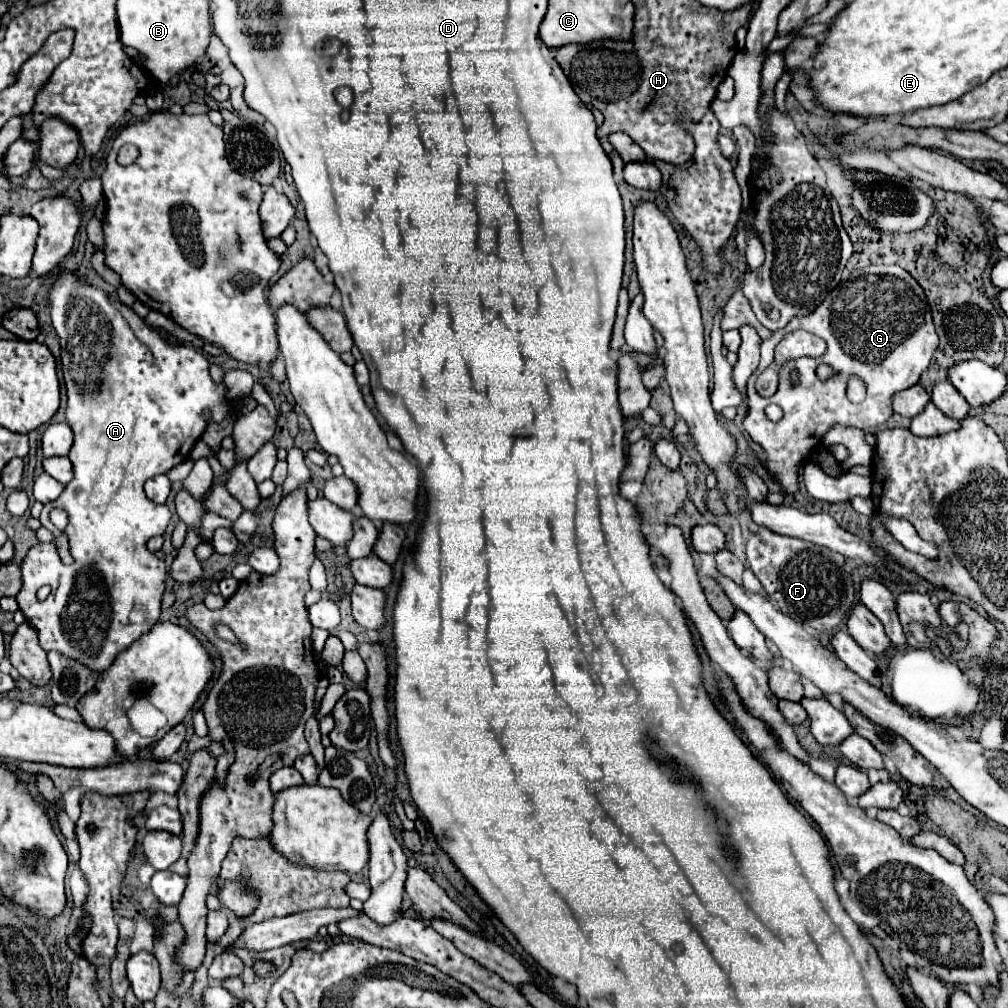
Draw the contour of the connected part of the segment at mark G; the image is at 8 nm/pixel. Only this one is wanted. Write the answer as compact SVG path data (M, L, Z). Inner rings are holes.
M870 265L866 269L856 269L848 275L848 279L844 279L826 299L822 305L816 307L814 313L810 313L808 317L798 317L792 319L784 329L776 331L770 339L762 341L762 359L758 365L758 371L754 375L750 375L748 383L746 383L746 395L748 395L748 415L744 419L744 431L752 437L752 441L756 441L758 445L764 447L766 457L768 457L768 469L772 473L776 473L776 481L782 485L782 491L792 495L798 487L798 477L796 477L796 467L800 463L804 463L804 459L810 455L810 451L814 451L818 445L822 445L822 435L834 425L834 423L842 423L842 425L852 425L858 427L862 431L868 431L876 425L882 425L890 419L892 411L892 395L896 391L908 389L914 383L918 383L922 371L930 365L934 351L938 349L938 335L936 335L936 327L932 321L932 311L928 305L928 299L922 291L922 287L918 285L918 281L906 273L902 267L898 265ZM796 329L804 329L812 335L822 337L828 343L828 351L824 357L820 359L798 359L798 361L790 361L784 365L784 369L780 371L780 387L776 391L776 395L772 395L770 399L762 399L756 389L754 389L754 381L758 377L758 373L762 373L772 361L774 361L774 351L778 343L784 339L784 335L796 331ZM818 365L830 365L836 375L832 375L826 381L820 381L816 375L816 367ZM796 371L798 375L798 383L792 383L792 373ZM848 375L860 375L868 387L868 395L862 403L854 405L848 401L846 397L846 381ZM776 403L784 415L780 421L770 421L764 413L764 407Z

